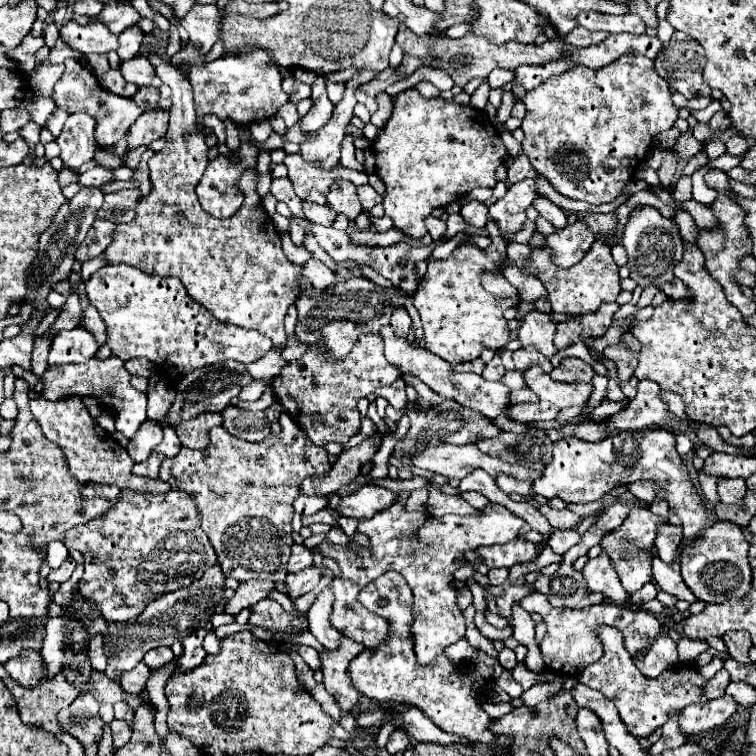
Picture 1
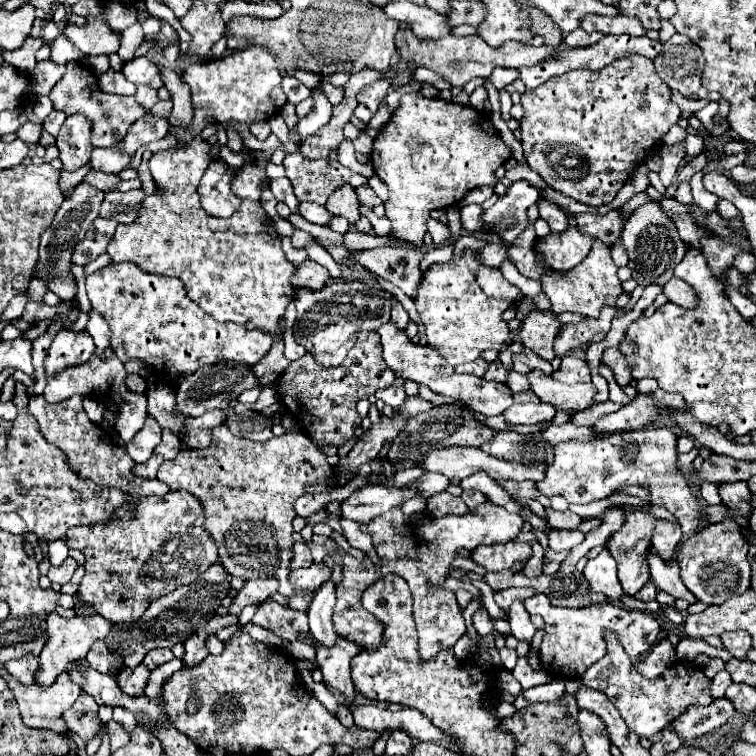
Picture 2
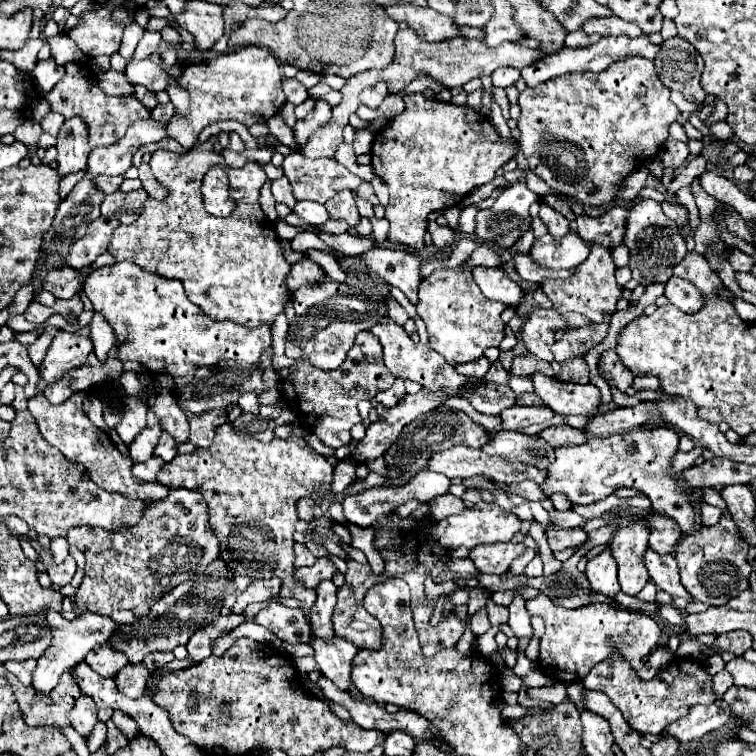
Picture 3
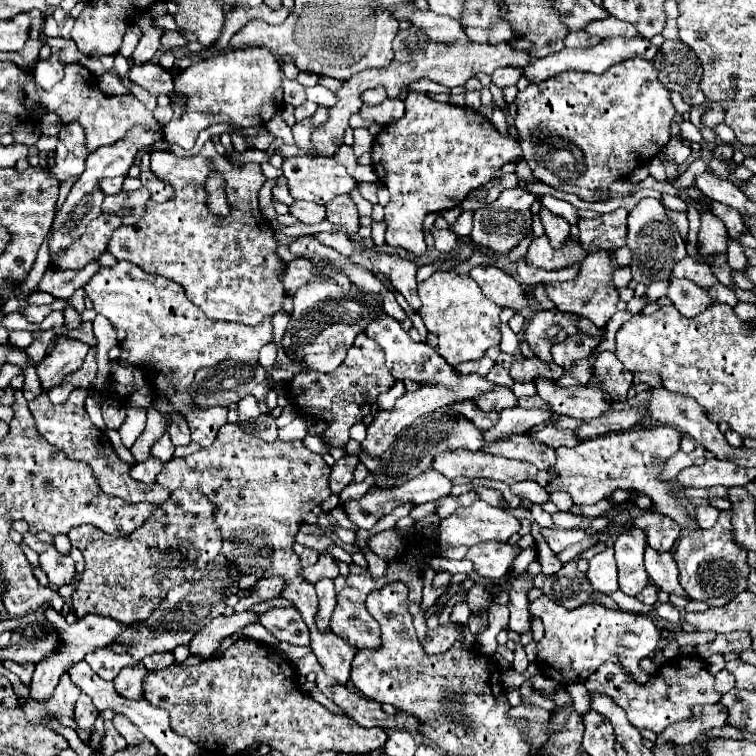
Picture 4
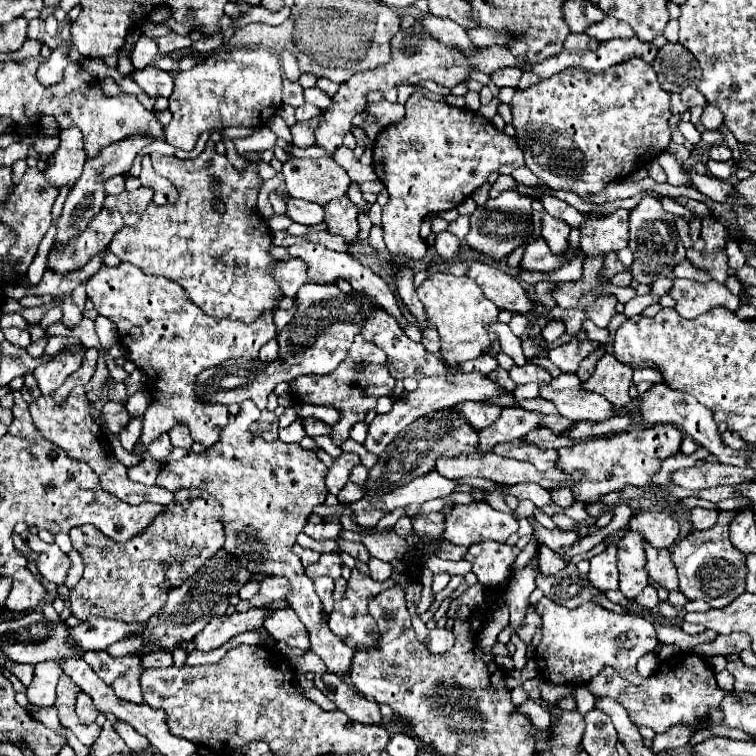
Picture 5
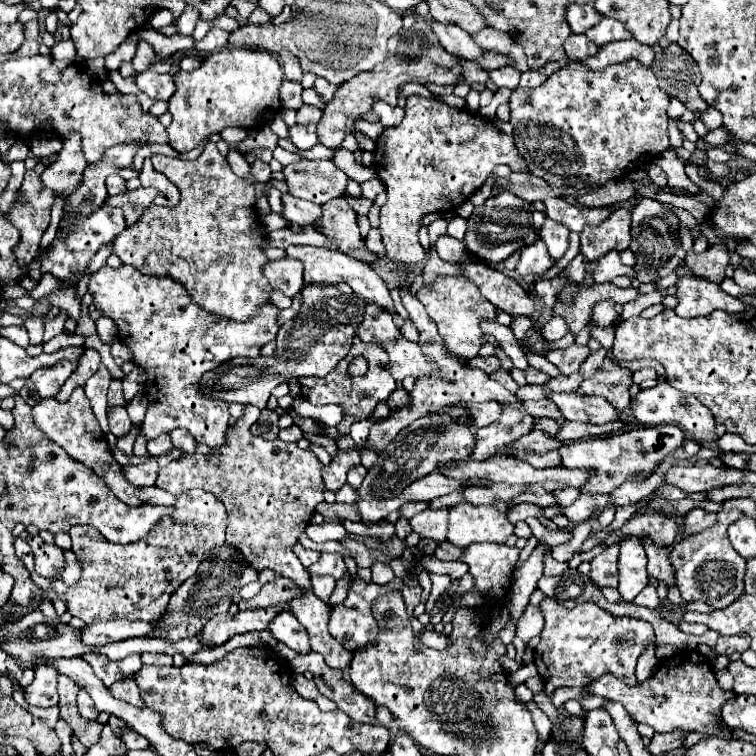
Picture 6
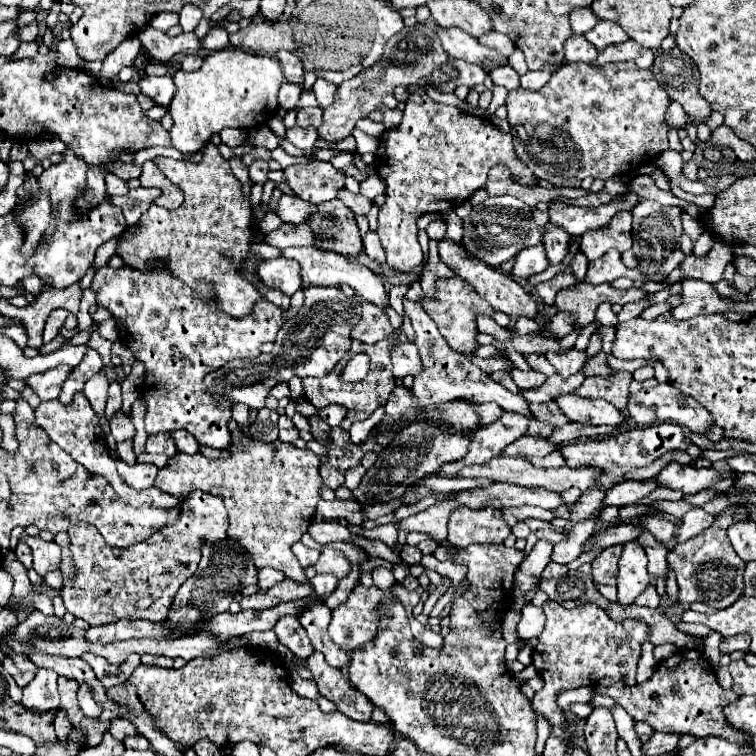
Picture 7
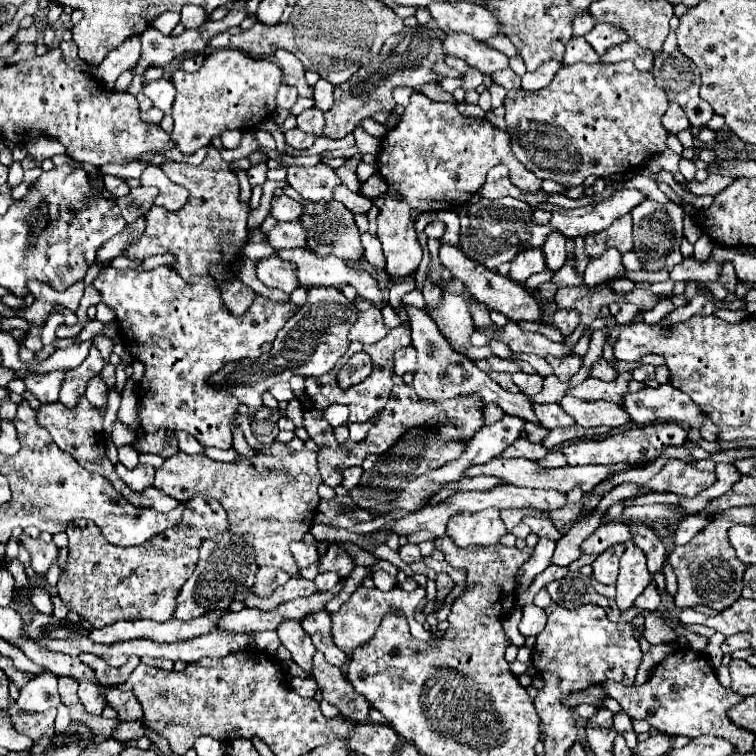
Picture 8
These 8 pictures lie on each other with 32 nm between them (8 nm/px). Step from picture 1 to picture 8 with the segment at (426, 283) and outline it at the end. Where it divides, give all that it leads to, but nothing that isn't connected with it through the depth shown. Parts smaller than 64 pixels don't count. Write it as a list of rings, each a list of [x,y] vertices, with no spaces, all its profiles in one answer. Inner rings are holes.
[[[450,280],[446,286],[448,292],[444,292],[444,304],[434,312],[434,320],[440,332],[452,340],[452,344],[462,346],[468,344],[468,338],[474,332],[474,322],[468,310],[472,296],[458,280]]]

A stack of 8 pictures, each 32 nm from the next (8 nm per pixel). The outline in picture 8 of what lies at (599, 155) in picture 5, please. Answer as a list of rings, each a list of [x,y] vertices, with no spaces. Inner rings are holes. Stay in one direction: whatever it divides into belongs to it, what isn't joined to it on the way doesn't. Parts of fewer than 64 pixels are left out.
[[[598,62],[598,64],[572,64],[572,66],[562,66],[558,70],[558,74],[554,76],[554,80],[542,88],[542,90],[536,90],[536,92],[528,92],[528,90],[510,90],[504,98],[504,120],[506,120],[506,130],[510,134],[510,146],[512,146],[512,152],[514,156],[530,170],[534,172],[540,180],[554,180],[566,188],[572,188],[572,186],[580,186],[584,182],[586,176],[600,176],[600,178],[608,178],[610,174],[614,172],[626,172],[628,168],[637,167],[640,163],[649,160],[655,155],[658,155],[666,150],[666,130],[662,128],[662,116],[668,108],[668,100],[666,100],[666,94],[656,86],[654,82],[654,76],[650,72],[640,72],[636,70],[630,62],[618,62],[618,64],[604,64],[604,62]]]

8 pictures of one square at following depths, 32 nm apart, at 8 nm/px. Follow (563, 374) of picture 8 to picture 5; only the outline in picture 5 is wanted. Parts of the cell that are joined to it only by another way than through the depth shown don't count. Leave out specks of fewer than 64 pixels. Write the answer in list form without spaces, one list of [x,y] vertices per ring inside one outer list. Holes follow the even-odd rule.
[[[574,338],[570,344],[564,344],[560,348],[552,348],[548,352],[548,358],[566,374],[574,374],[578,370],[580,360],[584,360],[590,352],[594,350],[590,340],[584,340],[578,344],[578,340]]]

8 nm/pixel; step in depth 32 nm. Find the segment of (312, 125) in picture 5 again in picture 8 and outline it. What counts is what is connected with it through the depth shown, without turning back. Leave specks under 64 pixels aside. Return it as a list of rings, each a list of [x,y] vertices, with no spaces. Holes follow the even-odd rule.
[[[298,128],[284,132],[284,136],[286,136],[286,144],[292,146],[294,150],[306,150],[306,148],[310,148],[310,146],[314,144],[314,140],[316,140],[314,136],[304,134],[304,132],[298,130]]]

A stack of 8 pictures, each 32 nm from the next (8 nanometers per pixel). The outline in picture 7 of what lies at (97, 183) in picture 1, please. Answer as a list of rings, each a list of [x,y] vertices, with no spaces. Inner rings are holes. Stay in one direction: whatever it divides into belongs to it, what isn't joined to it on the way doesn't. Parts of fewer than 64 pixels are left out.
[[[108,174],[106,176],[106,190],[110,196],[122,196],[122,194],[128,194],[128,186],[122,178],[114,176],[114,174]]]

